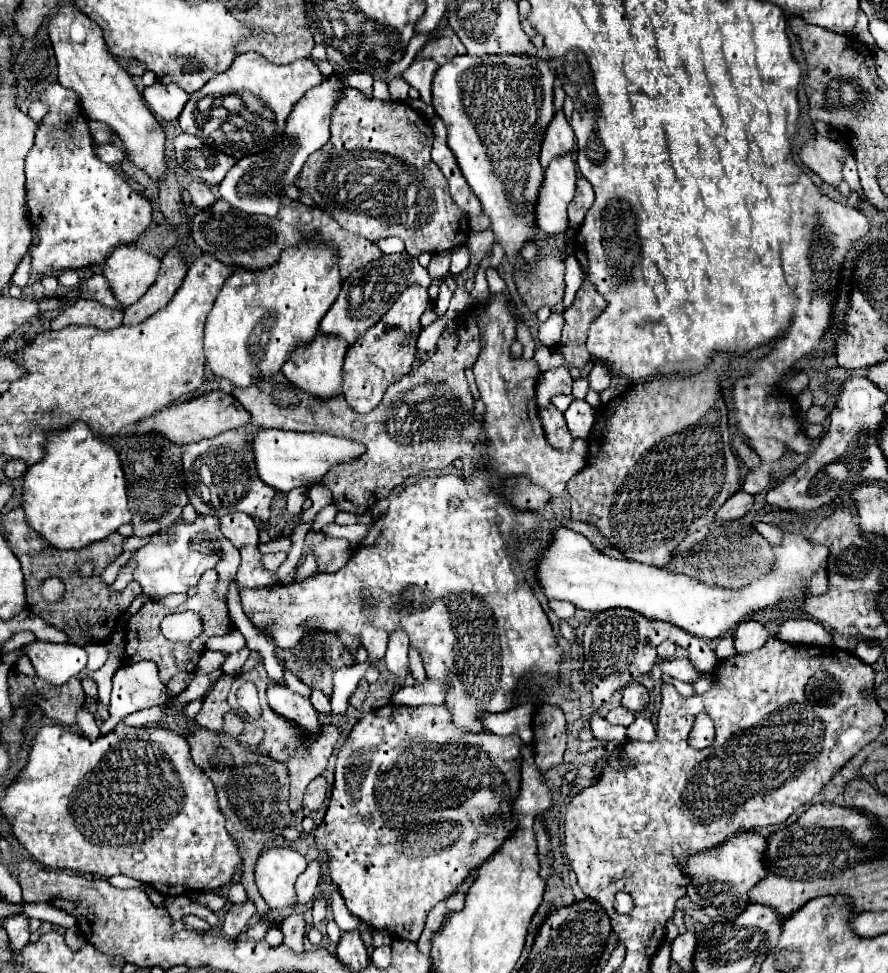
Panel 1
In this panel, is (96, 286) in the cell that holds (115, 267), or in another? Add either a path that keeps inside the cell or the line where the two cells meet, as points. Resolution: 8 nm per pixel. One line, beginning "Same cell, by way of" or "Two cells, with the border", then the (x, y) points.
Two cells, with the border (103, 274), (106, 277), (106, 282), (109, 284), (110, 290), (113, 292), (114, 298), (116, 298), (116, 300), (118, 300), (118, 302), (124, 308)

